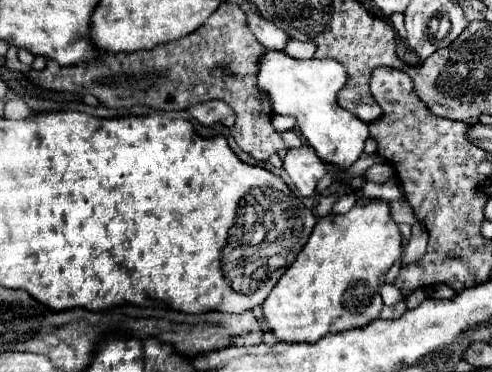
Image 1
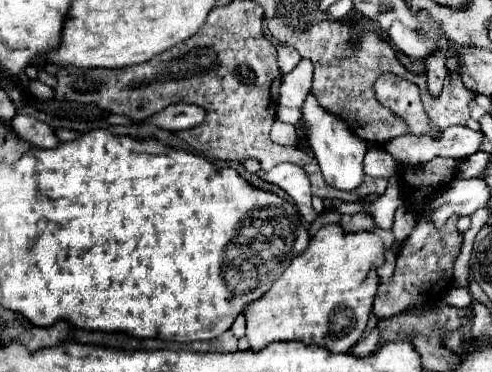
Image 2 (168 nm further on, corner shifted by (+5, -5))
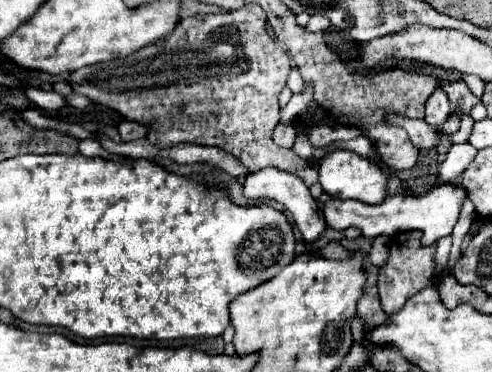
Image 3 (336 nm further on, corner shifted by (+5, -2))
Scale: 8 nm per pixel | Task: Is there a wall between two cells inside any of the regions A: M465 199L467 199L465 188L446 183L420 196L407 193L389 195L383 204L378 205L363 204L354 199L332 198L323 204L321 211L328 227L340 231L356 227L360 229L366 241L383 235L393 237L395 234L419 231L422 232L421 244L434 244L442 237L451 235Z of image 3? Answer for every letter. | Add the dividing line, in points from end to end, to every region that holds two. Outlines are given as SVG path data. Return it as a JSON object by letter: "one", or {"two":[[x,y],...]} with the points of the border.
{"A":"one"}

